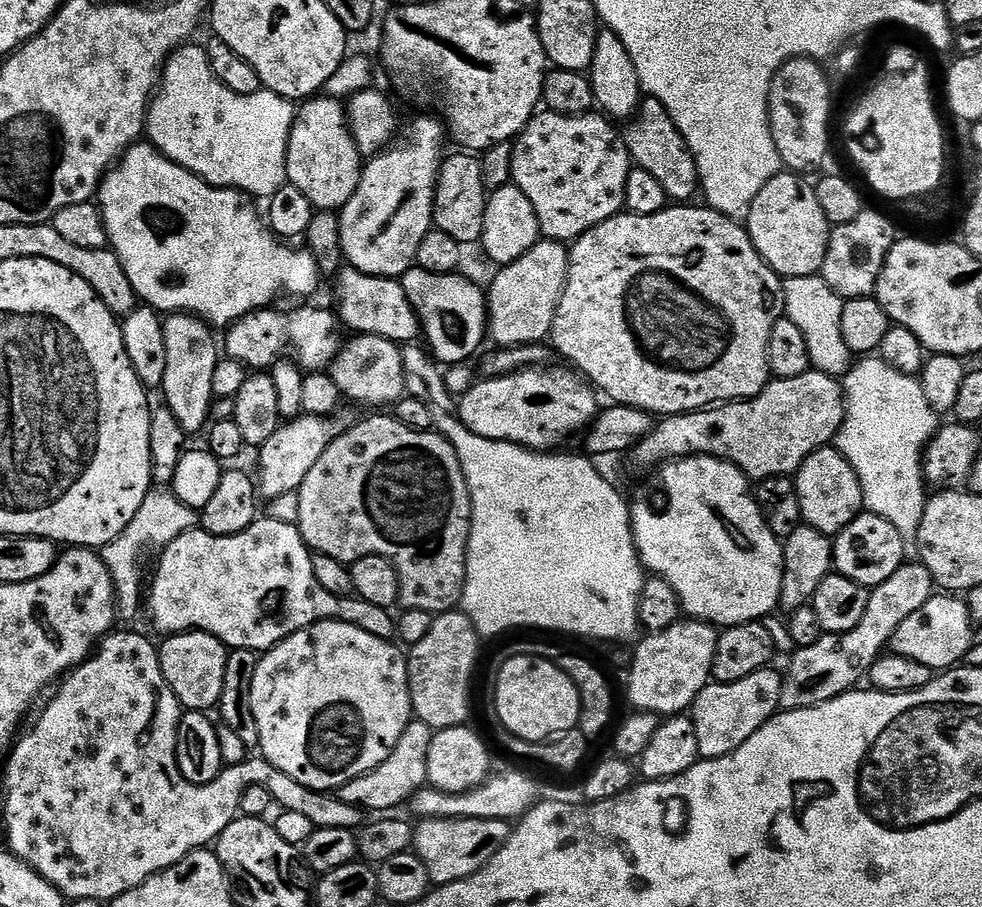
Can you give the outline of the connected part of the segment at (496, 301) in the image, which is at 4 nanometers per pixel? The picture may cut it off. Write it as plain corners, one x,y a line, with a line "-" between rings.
541,238
537,240
532,249
530,249
526,254
522,254
522,258
518,258
514,262
503,265
503,267
497,271
492,286
489,287
486,292
486,299
488,302
488,336
490,337
491,343
493,340
493,342
496,343
496,346
499,346
500,348
521,348
524,344
539,344
547,341
549,337
551,337
552,323
556,317
556,311
558,310
560,299
564,293
564,287
568,285
568,253
569,249
565,247
561,241

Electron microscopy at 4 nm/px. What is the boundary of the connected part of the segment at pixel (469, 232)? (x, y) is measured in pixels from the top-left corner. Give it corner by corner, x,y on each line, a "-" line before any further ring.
472,154
460,155
464,156
449,155
441,165
440,176
436,180
436,197
434,198
432,218
435,227
450,234
450,238
454,238
465,246
471,246
471,244
476,246
480,244
482,238
490,191
484,184
481,161

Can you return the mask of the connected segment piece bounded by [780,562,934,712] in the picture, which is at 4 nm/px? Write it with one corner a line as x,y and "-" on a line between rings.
905,562
886,582
882,582
877,588
870,591
870,602
866,606
866,614
862,614
862,622
854,626
854,630
849,632
829,632
824,634
814,646
805,648
797,647
791,653
788,664
788,673
785,671
782,676
782,694
780,695
780,708
785,712
793,712
799,708
813,708
822,702
830,702
838,698
843,692
851,692
857,687
859,680
863,681
868,675
868,671
874,666
874,662
879,660
882,653
891,645
894,630
914,614
914,610
919,610
921,606
926,606
926,602
934,595
934,585
930,570
919,562

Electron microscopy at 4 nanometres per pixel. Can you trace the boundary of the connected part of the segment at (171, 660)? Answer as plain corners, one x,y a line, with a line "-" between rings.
177,632
169,635
158,651
162,662
162,674
174,690
181,709
190,712
207,713
219,705
222,686
226,682
226,662
229,649
218,638
208,632

